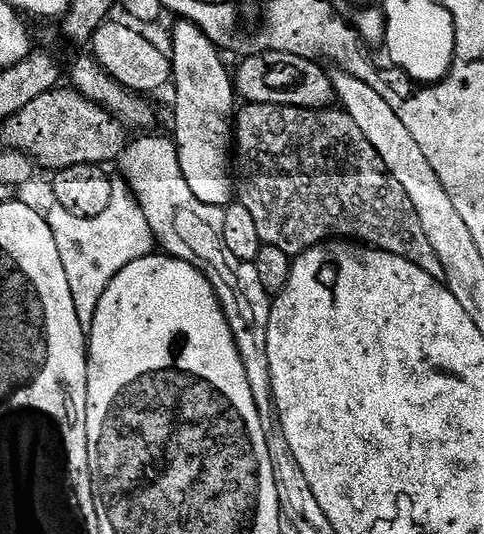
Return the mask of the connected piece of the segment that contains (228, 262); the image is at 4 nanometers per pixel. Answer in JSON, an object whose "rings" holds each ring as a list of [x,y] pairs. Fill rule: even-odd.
{"rings":[[[168,136],[165,137],[143,137],[137,140],[132,146],[131,144],[124,150],[119,166],[121,165],[122,176],[127,180],[128,187],[135,194],[135,199],[142,207],[145,213],[145,219],[149,223],[151,232],[155,235],[156,242],[160,248],[174,259],[183,260],[186,263],[193,264],[196,269],[206,276],[211,283],[212,289],[216,292],[221,289],[221,293],[215,293],[219,298],[219,304],[223,307],[223,313],[227,317],[227,324],[231,326],[231,332],[235,338],[235,344],[239,350],[241,361],[245,365],[245,377],[249,377],[249,389],[253,389],[253,401],[259,399],[257,404],[257,413],[263,411],[261,417],[261,429],[267,427],[267,415],[271,415],[271,419],[279,420],[279,414],[275,408],[275,398],[273,397],[273,381],[269,377],[269,349],[267,348],[267,330],[269,329],[269,313],[273,302],[272,296],[265,293],[265,289],[259,287],[259,278],[255,276],[254,262],[238,259],[232,255],[225,247],[223,240],[223,222],[225,220],[225,210],[222,207],[211,206],[201,203],[193,191],[189,189],[187,181],[183,175],[178,159],[178,149],[174,140]],[[235,267],[247,267],[247,275],[249,275],[249,283],[243,285],[243,293],[237,293],[235,289],[239,287],[235,283],[237,277],[233,277]],[[253,303],[253,325],[251,323],[251,315],[249,319],[237,319],[237,313],[243,311],[243,305],[251,307]]]}

